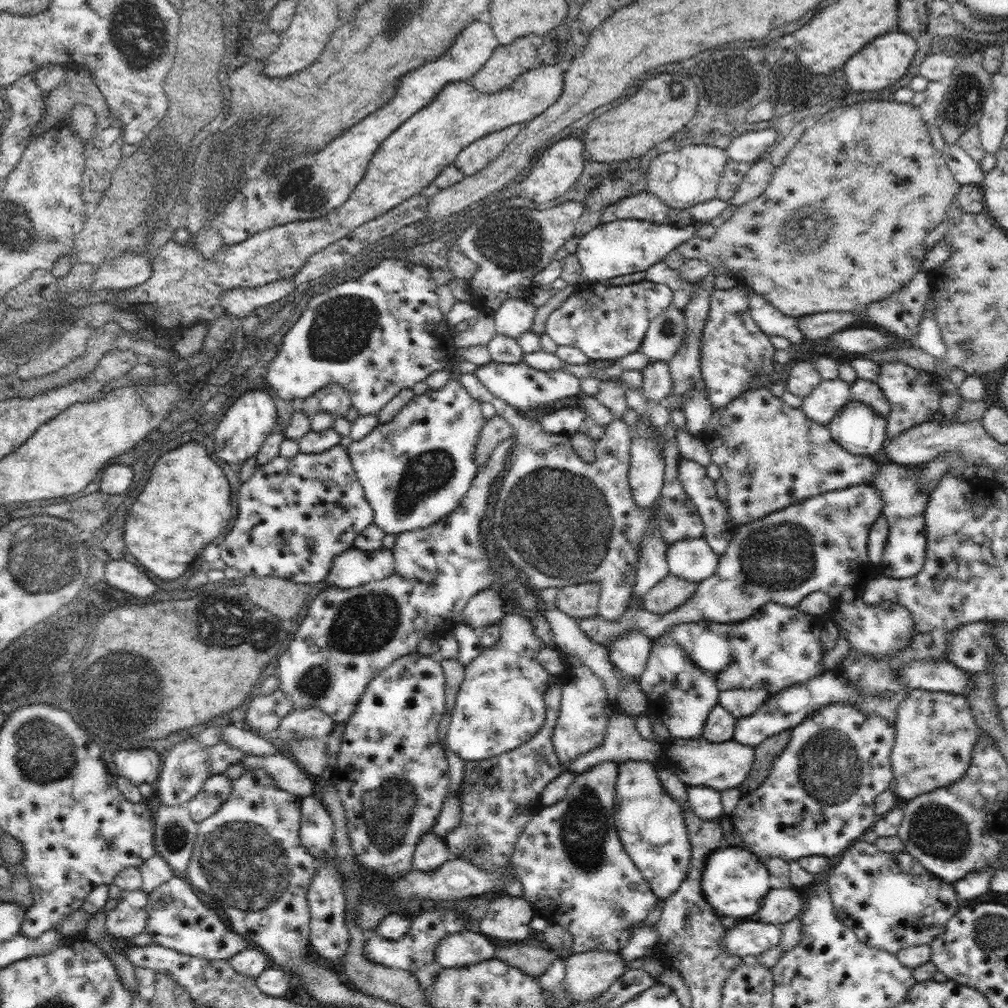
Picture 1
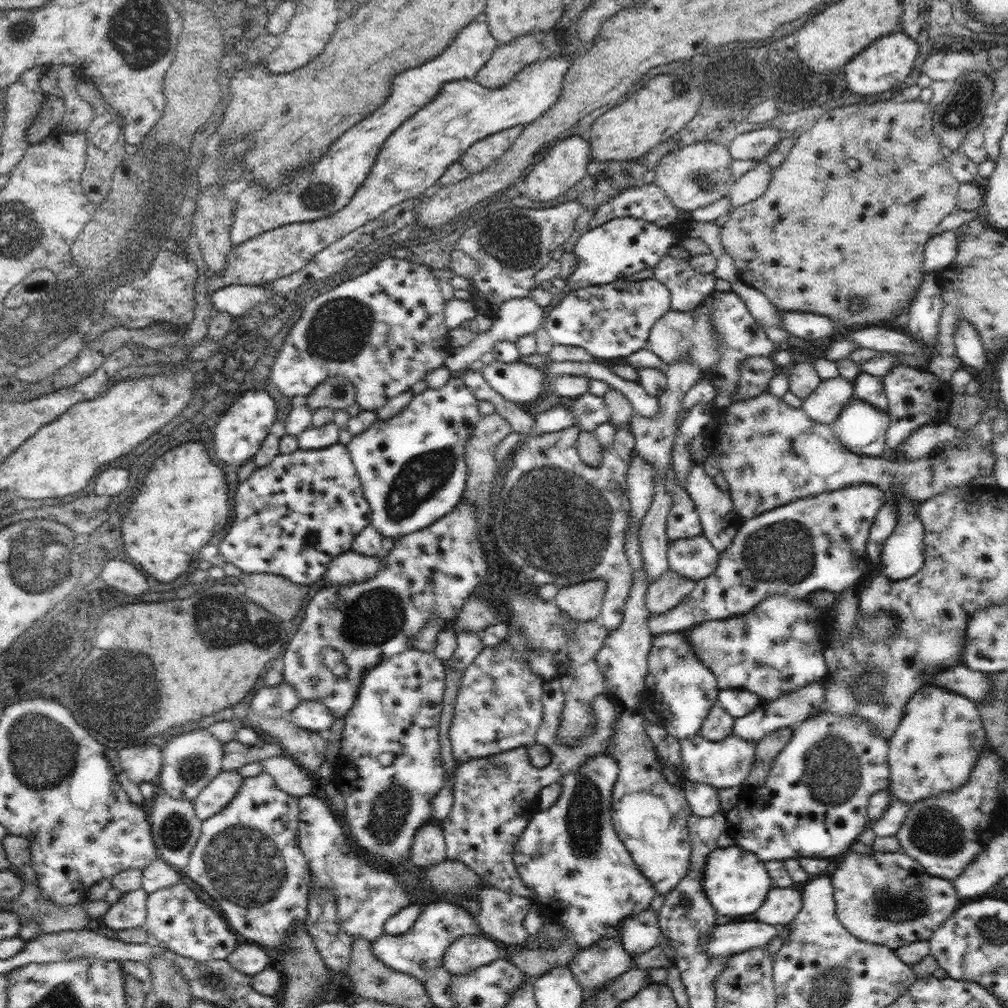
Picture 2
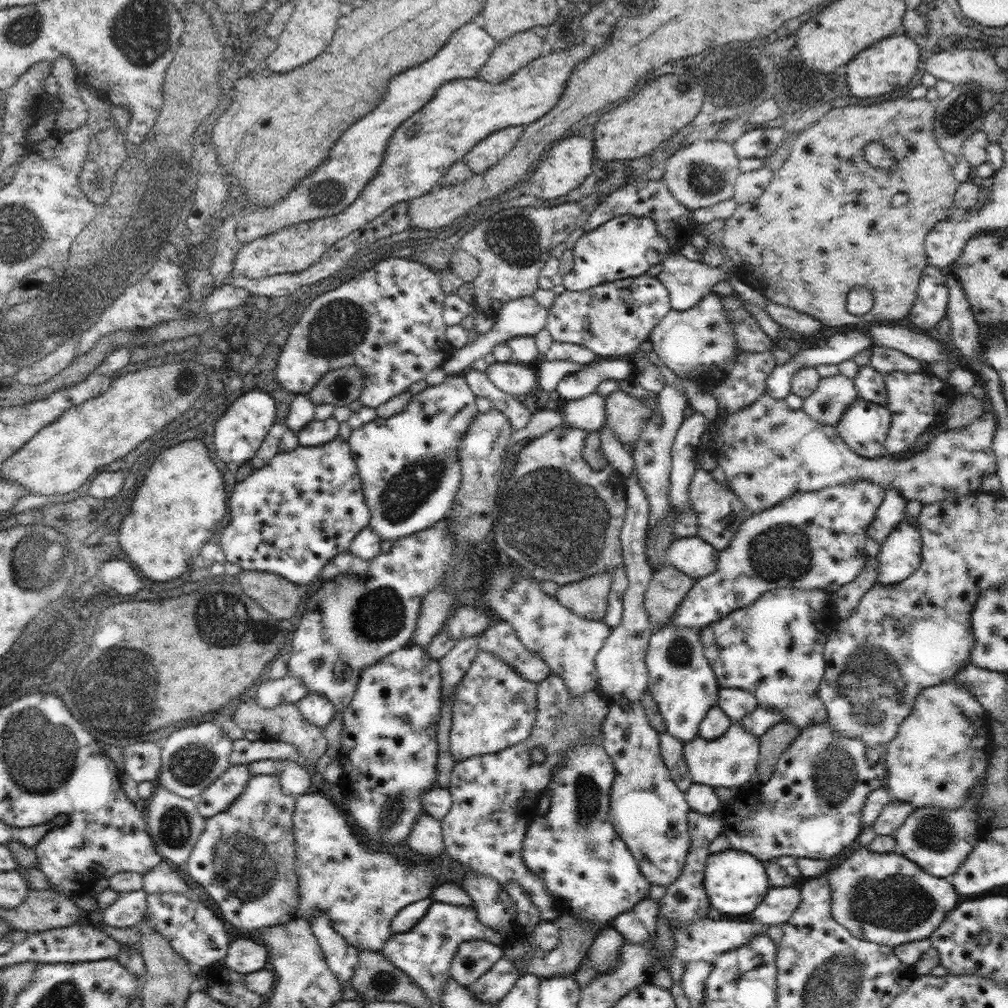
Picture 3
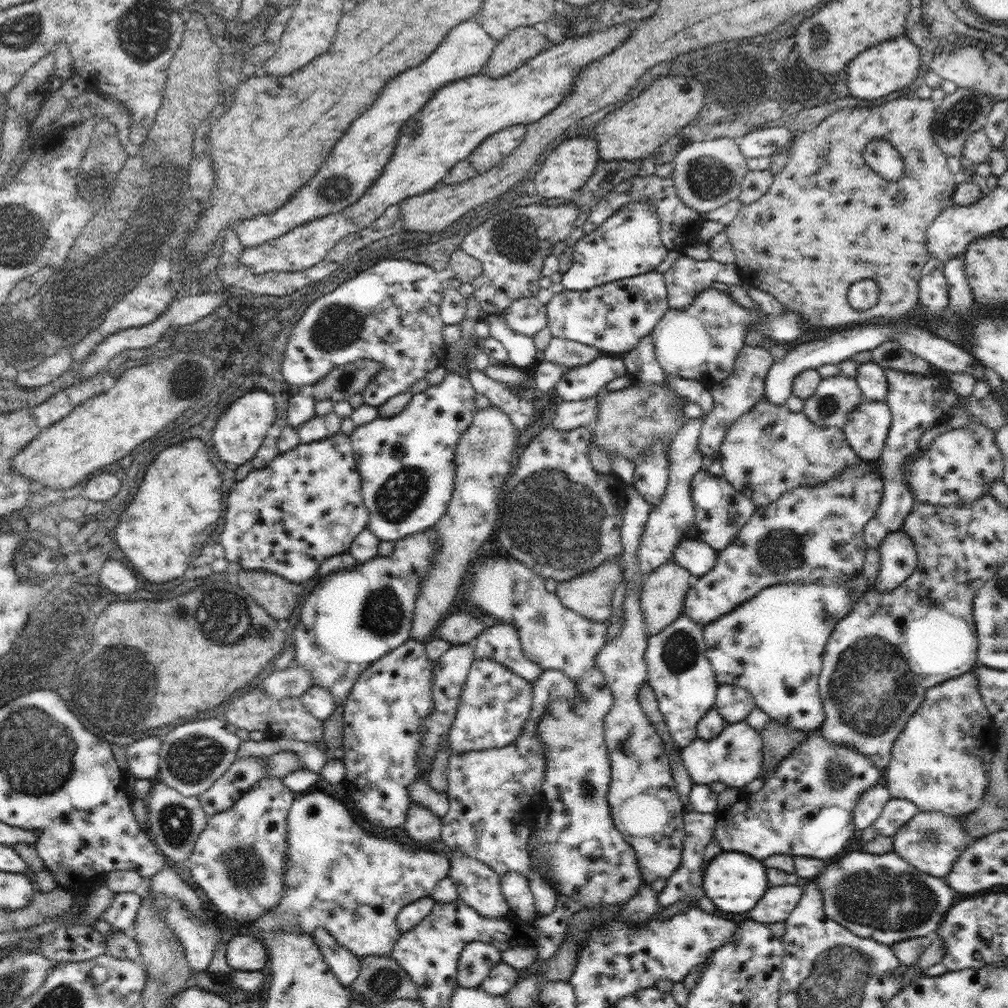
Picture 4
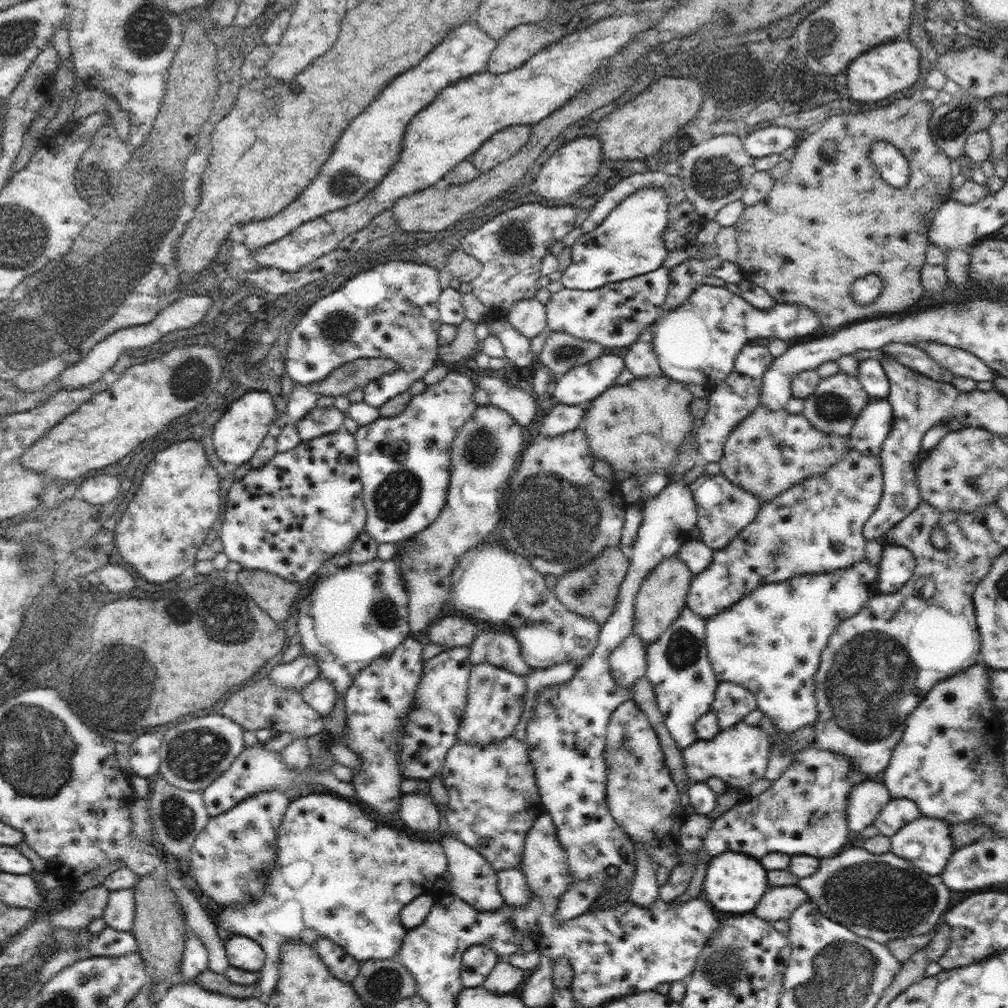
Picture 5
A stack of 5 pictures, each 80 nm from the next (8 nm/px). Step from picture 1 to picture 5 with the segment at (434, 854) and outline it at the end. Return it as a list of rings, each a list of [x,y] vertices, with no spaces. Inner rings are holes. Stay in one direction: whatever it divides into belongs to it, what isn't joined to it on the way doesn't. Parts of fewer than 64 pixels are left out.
[[[425,792],[404,794],[398,813],[404,826],[408,826],[416,835],[424,837],[440,835],[442,816],[430,794]]]

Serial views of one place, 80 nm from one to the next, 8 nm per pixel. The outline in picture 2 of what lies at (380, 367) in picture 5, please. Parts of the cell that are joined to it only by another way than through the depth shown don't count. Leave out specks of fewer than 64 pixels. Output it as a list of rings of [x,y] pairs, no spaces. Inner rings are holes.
[[[329,376],[307,396],[308,408],[312,411],[326,407],[345,410],[355,403],[355,388],[345,376]]]

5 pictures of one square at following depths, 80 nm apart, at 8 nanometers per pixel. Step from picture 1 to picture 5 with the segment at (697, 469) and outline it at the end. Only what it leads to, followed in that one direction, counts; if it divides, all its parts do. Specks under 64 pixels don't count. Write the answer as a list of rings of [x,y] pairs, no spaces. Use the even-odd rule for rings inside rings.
[[[702,473],[696,480],[689,484],[691,488],[694,500],[697,506],[697,526],[700,529],[700,537],[702,542],[713,551],[724,549],[728,544],[738,536],[739,532],[742,531],[746,526],[750,525],[753,518],[756,518],[758,512],[760,512],[761,500],[754,496],[750,491],[744,490],[741,486],[736,486],[731,483],[728,479],[722,478],[722,473],[719,478],[709,473]]]

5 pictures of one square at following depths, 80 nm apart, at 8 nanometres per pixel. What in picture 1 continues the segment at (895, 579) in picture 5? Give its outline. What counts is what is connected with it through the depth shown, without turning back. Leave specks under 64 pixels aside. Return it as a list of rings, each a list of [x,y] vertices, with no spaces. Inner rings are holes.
[[[920,464],[914,465],[881,465],[871,478],[871,484],[879,493],[883,505],[881,514],[887,518],[890,532],[884,549],[883,560],[885,577],[895,579],[912,579],[919,574],[926,561],[926,528],[924,511],[930,491],[921,489],[919,481]]]

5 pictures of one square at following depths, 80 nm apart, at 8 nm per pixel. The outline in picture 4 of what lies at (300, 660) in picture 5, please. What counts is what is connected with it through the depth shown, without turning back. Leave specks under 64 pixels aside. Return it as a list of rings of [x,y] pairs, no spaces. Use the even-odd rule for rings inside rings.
[[[292,662],[286,669],[280,671],[273,668],[272,674],[260,681],[259,686],[273,700],[286,697],[301,697],[306,690],[313,686],[310,671],[297,662]]]

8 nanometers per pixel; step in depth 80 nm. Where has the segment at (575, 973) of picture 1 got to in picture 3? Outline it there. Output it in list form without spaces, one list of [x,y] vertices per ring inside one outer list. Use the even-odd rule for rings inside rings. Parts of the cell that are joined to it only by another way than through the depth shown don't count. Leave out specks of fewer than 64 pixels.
[[[613,926],[603,928],[594,938],[592,946],[587,950],[583,959],[587,966],[598,972],[615,968],[621,957],[622,945],[625,938]]]

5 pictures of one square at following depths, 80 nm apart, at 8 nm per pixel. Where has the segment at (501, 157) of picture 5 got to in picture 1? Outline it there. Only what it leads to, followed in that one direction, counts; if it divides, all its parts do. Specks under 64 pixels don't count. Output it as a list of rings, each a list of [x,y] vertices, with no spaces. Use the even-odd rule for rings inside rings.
[[[514,124],[506,129],[491,133],[469,144],[457,156],[455,165],[464,176],[472,176],[480,172],[514,140],[524,124]]]

